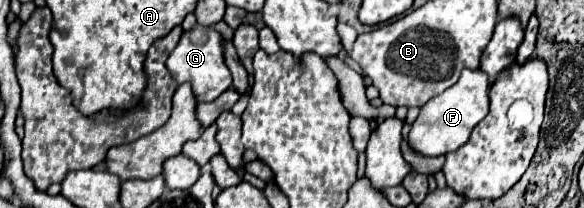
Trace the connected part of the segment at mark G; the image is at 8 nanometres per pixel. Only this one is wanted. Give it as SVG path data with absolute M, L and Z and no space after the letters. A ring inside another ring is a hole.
M195 24L191 30L183 32L179 44L171 50L167 58L167 68L169 72L173 72L177 84L183 84L183 82L193 84L193 92L199 102L211 102L231 86L231 72L223 58L221 34L207 26Z

